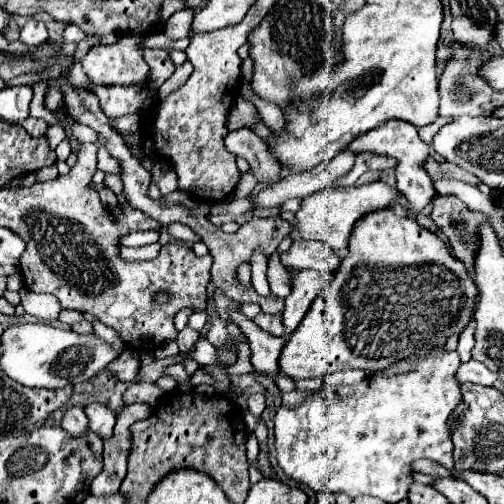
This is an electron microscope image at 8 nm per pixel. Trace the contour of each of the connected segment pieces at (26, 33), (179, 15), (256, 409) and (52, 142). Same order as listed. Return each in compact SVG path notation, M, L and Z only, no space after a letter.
M35 19L27 21L25 27L21 27L19 41L25 43L25 45L29 45L29 47L41 45L43 41L47 41L47 29L45 29L45 25L41 21L35 21Z
M185 7L185 9L181 9L181 11L177 11L175 15L169 17L163 33L171 39L183 39L183 37L189 35L191 21L193 21L193 9Z
M263 393L249 395L247 403L249 403L249 411L251 411L253 415L257 415L257 417L259 417L259 415L263 413L263 409L265 409L265 397L263 397Z
M59 126L48 127L46 137L51 149L55 150L57 146L66 138L65 131Z

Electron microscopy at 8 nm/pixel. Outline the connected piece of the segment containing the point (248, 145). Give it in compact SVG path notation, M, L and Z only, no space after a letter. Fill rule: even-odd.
M249 129L229 131L225 135L225 147L233 155L241 155L249 161L251 173L257 177L257 183L261 183L263 187L271 187L281 179L279 165L273 161L271 153L267 151L265 141L259 139L253 131Z

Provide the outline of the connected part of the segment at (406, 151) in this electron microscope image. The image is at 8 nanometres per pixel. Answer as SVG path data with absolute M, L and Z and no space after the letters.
M389 121L361 137L355 139L355 143L349 145L351 151L373 151L373 153L379 153L379 155L389 155L389 157L395 157L399 159L399 165L397 165L397 189L399 193L407 199L409 207L407 209L407 217L415 219L419 215L419 211L423 211L435 197L435 189L433 189L433 181L431 177L423 171L423 161L425 157L429 155L429 145L423 143L417 135L417 127L413 127L411 123L403 123L403 121Z

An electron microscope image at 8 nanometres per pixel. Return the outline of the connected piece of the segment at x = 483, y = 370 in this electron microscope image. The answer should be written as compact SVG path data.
M467 361L465 365L459 367L457 371L457 381L459 383L465 383L465 381L471 381L471 383L479 383L479 385L493 385L495 383L495 373L491 373L485 365L481 365L479 361Z

